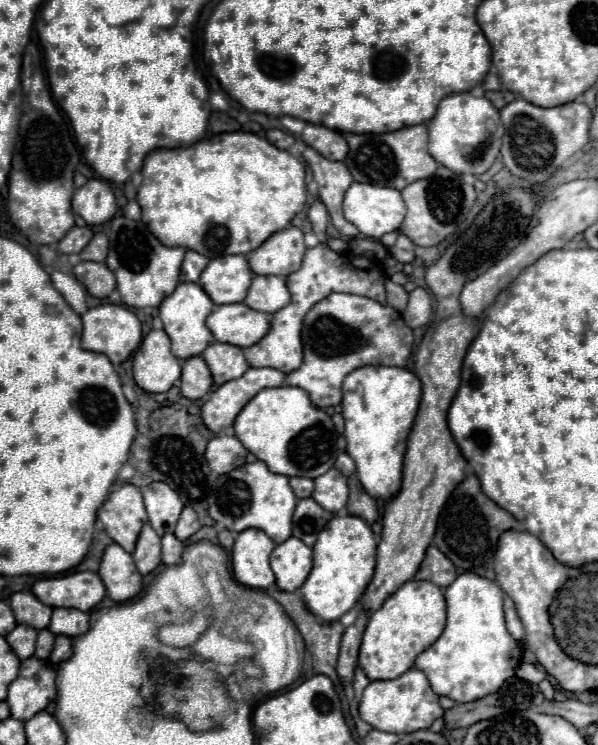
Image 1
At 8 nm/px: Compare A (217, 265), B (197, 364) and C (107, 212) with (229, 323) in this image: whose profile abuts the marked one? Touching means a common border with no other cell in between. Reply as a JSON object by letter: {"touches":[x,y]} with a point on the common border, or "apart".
{"A":{"touches":[229,303]},"B":"apart","C":"apart"}

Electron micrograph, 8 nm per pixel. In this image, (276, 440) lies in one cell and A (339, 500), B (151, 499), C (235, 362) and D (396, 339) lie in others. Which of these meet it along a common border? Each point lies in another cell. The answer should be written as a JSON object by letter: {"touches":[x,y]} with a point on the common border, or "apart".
{"A":{"touches":[324,473]},"B":"apart","C":"apart","D":{"touches":[307,393]}}

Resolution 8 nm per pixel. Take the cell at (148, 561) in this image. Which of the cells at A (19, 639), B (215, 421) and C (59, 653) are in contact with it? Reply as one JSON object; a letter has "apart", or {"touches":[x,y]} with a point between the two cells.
{"A":"apart","B":"apart","C":"apart"}

